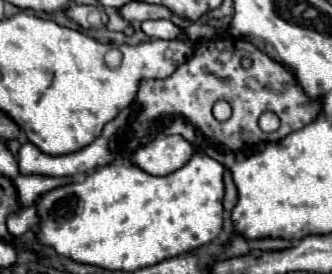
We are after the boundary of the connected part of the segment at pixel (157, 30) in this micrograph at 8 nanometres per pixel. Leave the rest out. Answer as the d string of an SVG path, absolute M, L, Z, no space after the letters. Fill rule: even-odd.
M154 19L154 29L142 29L142 31L152 39L164 39L164 41L178 39L180 35L184 35L182 29L178 29L178 25L166 19Z

